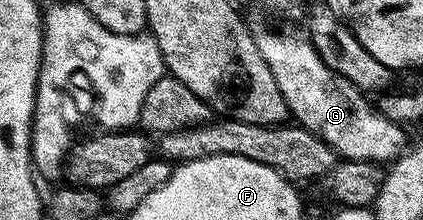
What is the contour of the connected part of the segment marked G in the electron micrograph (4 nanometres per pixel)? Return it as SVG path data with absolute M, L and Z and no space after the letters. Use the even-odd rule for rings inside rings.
M258 30L254 41L264 62L268 62L268 70L272 70L272 78L276 78L276 86L280 86L280 94L284 94L284 102L288 102L291 117L301 127L315 132L342 160L366 160L386 166L406 151L405 127L381 115L371 101L366 101L367 93L332 71L305 35Z

